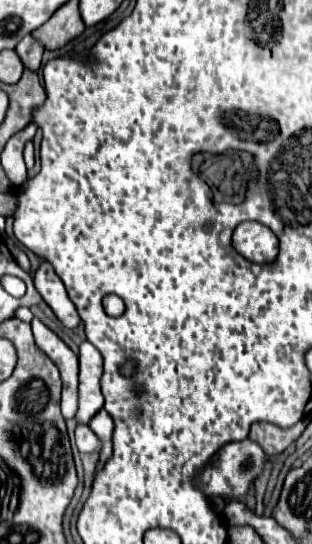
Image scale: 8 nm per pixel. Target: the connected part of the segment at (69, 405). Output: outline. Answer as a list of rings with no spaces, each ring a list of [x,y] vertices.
[[[33,319],[33,337],[35,341],[43,343],[37,345],[61,371],[63,379],[63,393],[61,393],[61,411],[65,419],[75,417],[77,413],[77,355],[49,329],[45,327],[39,319]]]

